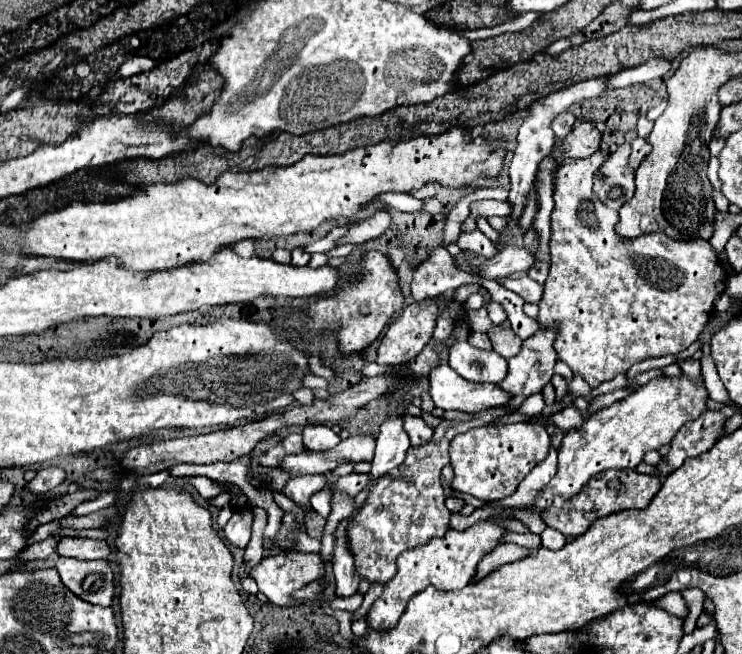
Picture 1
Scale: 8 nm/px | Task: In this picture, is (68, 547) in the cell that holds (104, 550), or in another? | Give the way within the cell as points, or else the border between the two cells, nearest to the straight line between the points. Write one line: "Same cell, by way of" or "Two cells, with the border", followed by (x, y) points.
Same cell, by way of (89, 553)

